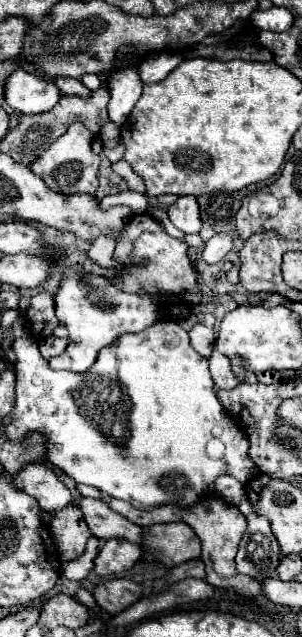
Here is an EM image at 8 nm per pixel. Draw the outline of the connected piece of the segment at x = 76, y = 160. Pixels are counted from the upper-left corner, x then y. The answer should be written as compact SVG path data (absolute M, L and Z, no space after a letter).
M73 123L65 135L61 135L33 165L31 171L45 181L45 185L53 191L69 189L69 195L73 193L89 193L95 195L99 189L97 171L99 171L99 153L101 153L101 141L97 141L83 123Z

